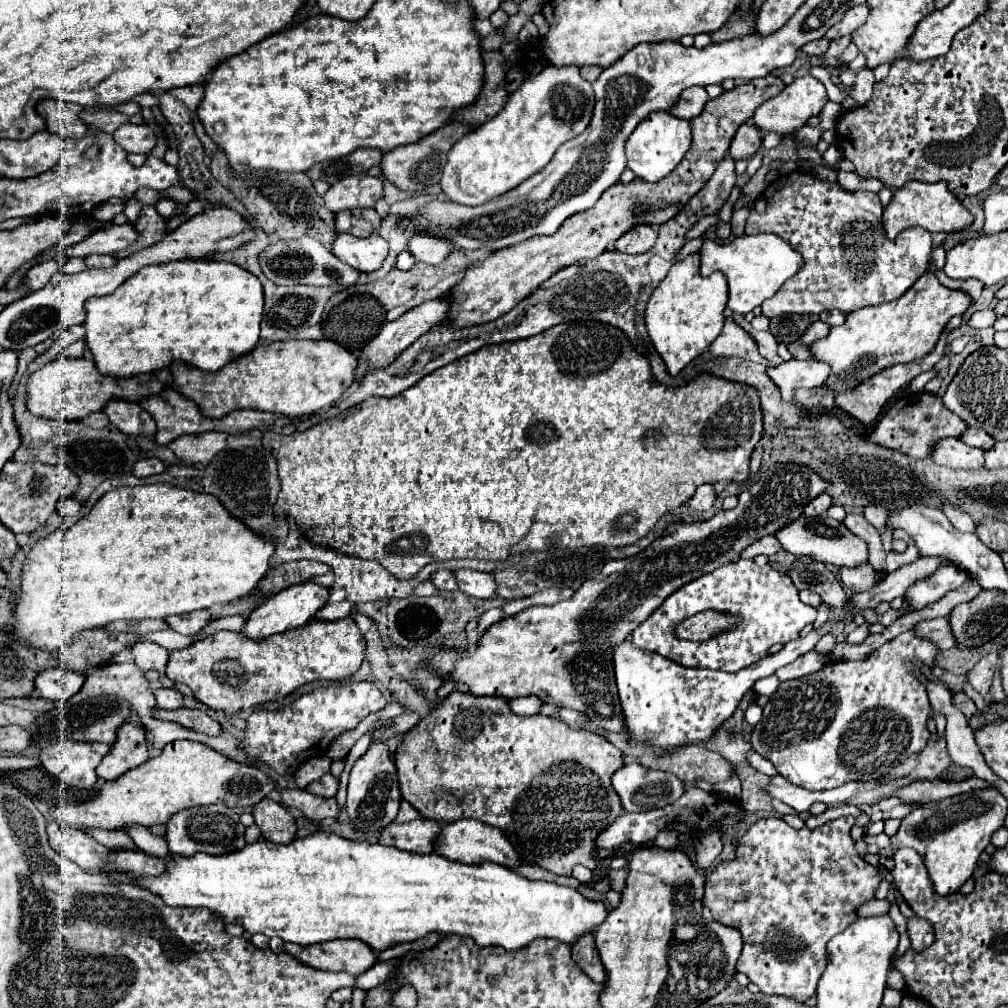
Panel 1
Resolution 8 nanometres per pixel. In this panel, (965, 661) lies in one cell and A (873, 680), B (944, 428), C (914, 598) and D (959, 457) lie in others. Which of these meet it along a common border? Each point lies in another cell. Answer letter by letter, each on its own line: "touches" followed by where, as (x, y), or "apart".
A: touches (935, 658)
B: apart
C: apart
D: apart

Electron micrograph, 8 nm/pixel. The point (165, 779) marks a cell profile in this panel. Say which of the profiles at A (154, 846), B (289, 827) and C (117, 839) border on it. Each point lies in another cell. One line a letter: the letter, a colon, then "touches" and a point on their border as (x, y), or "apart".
A: touches (138, 825)
B: touches (257, 802)
C: touches (108, 829)

